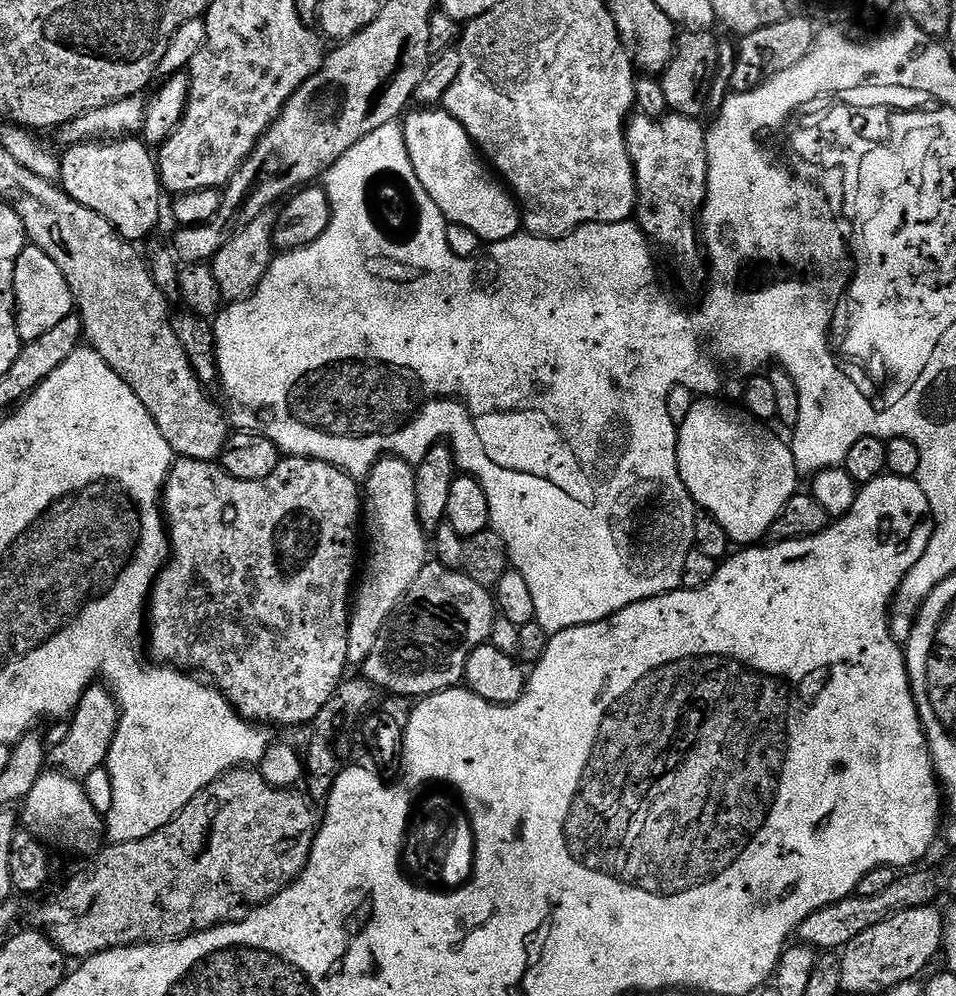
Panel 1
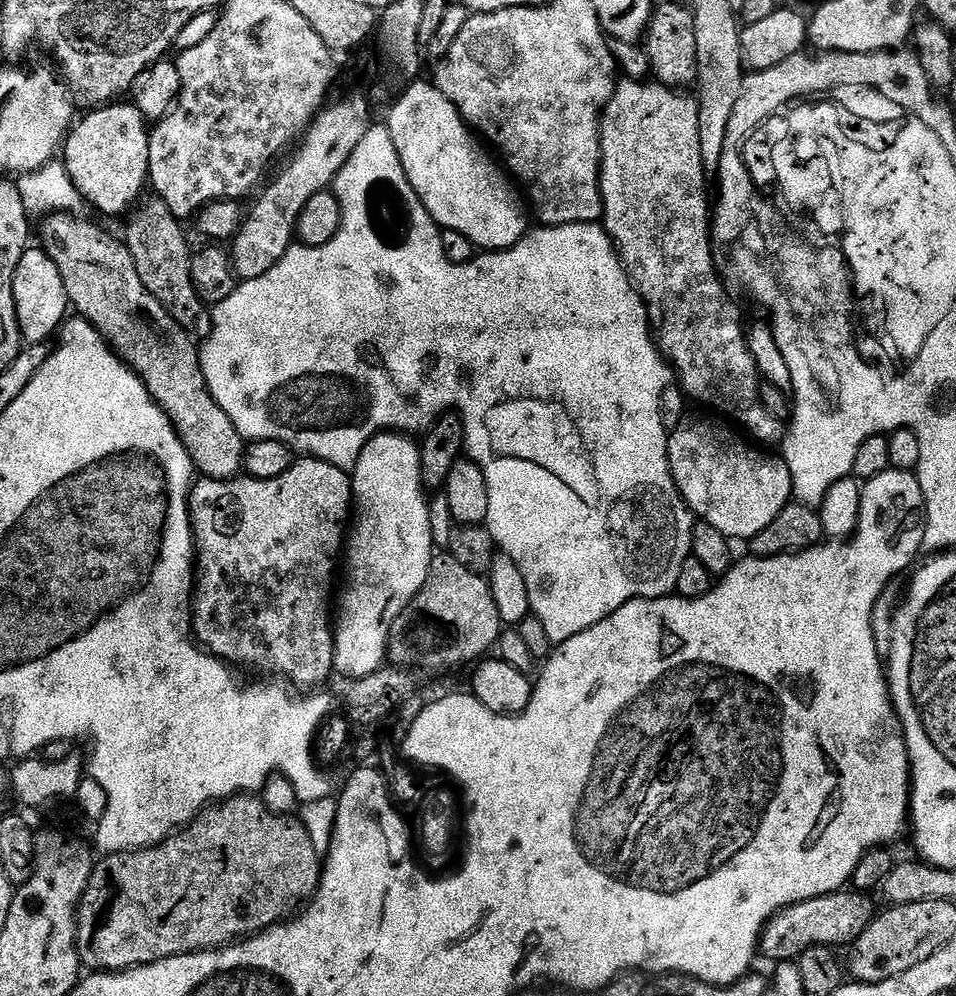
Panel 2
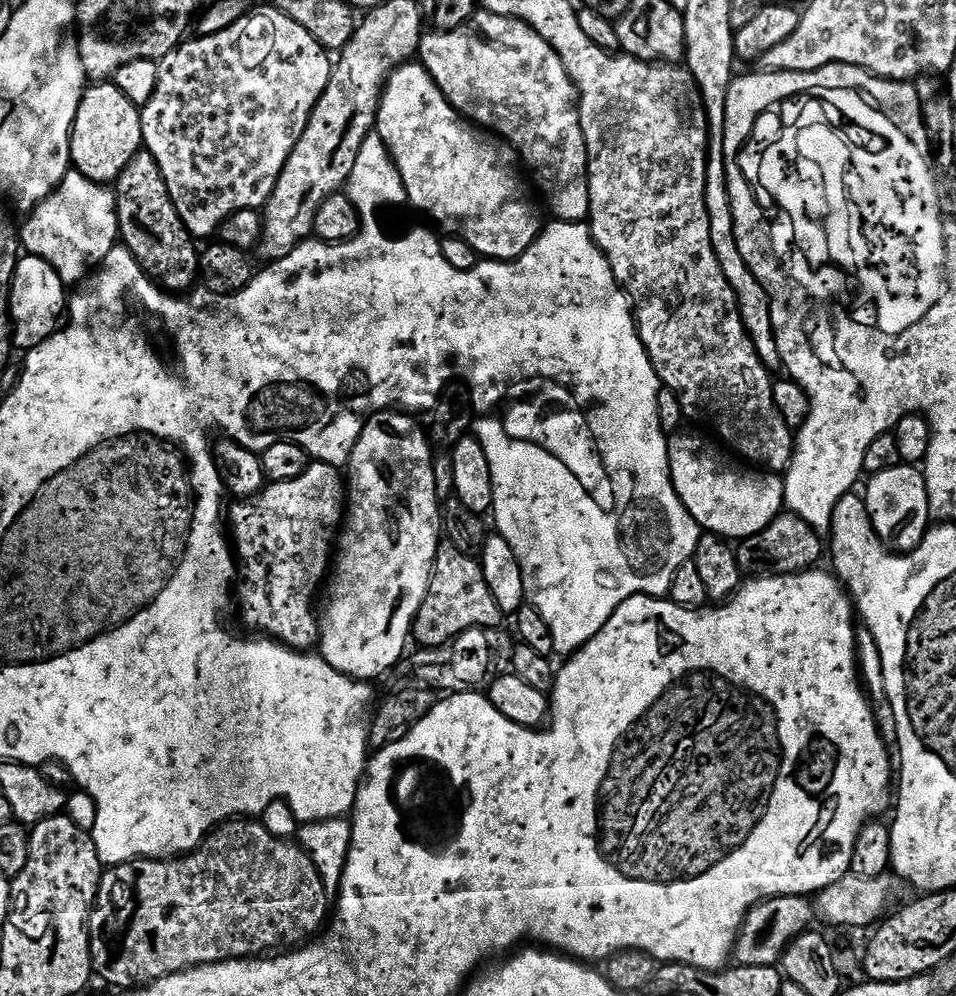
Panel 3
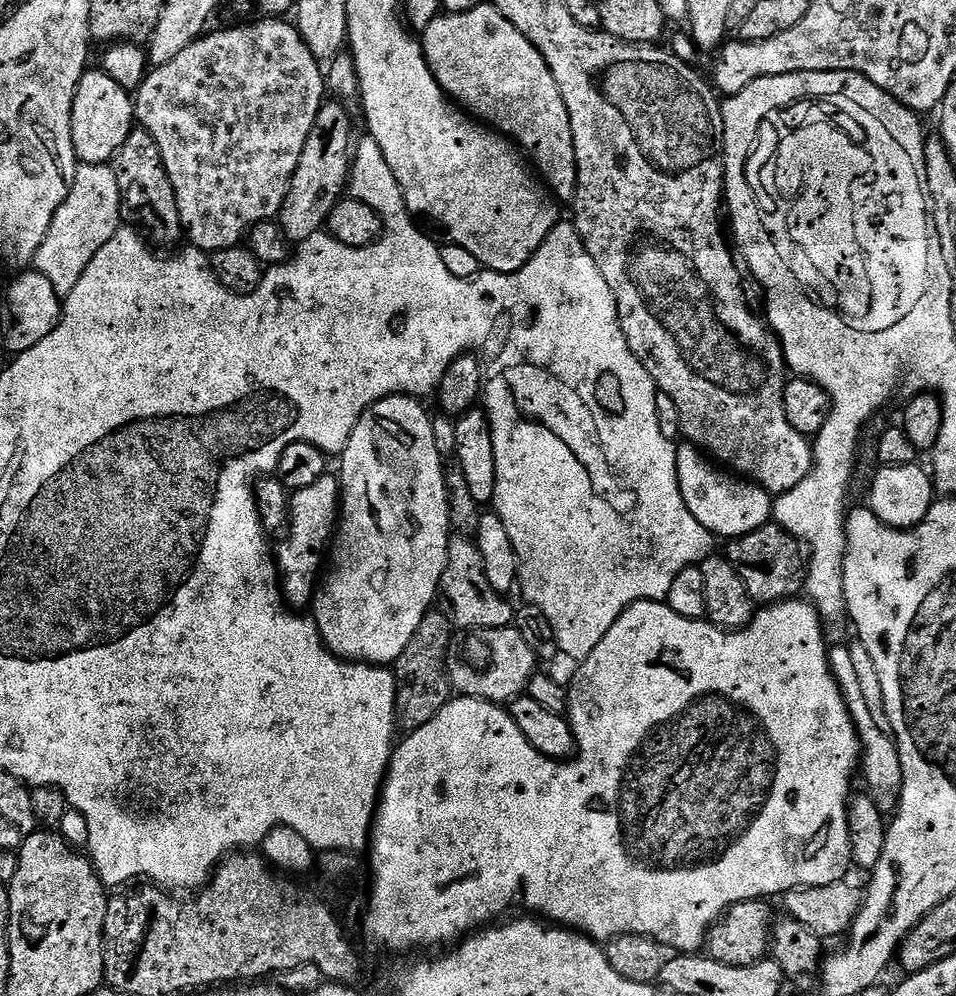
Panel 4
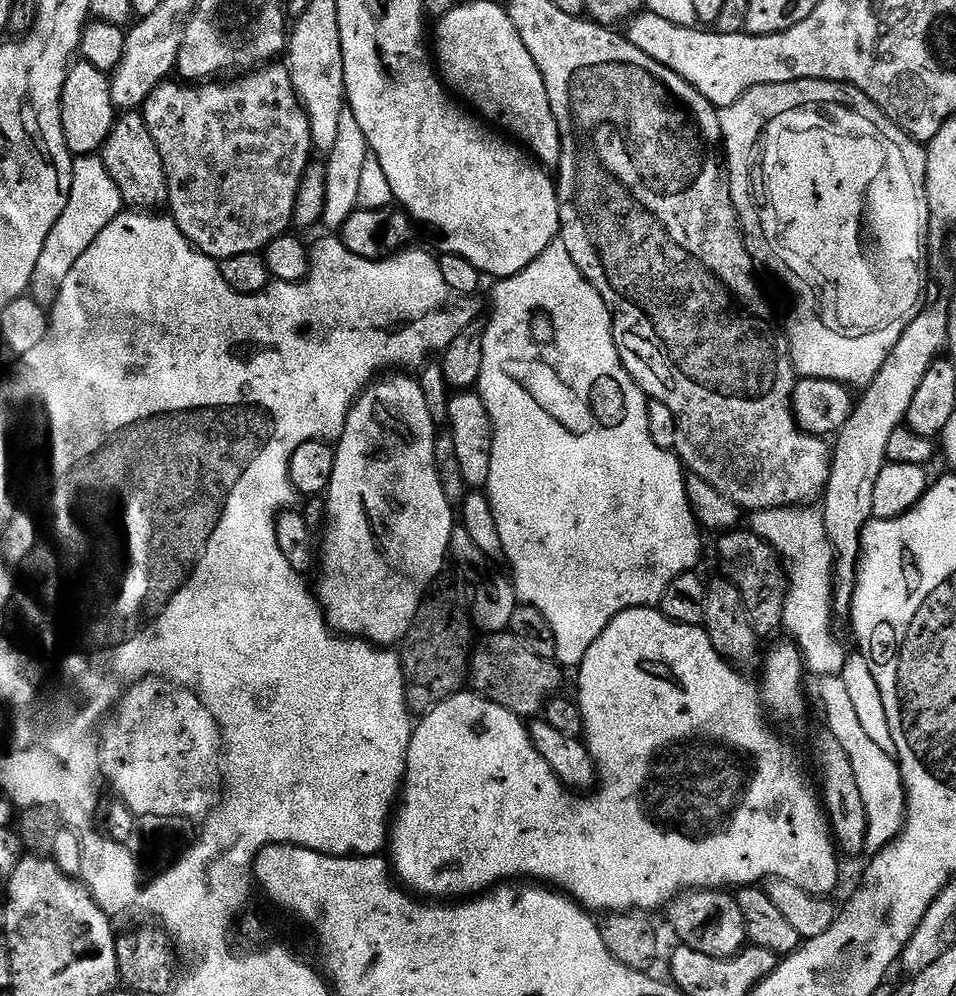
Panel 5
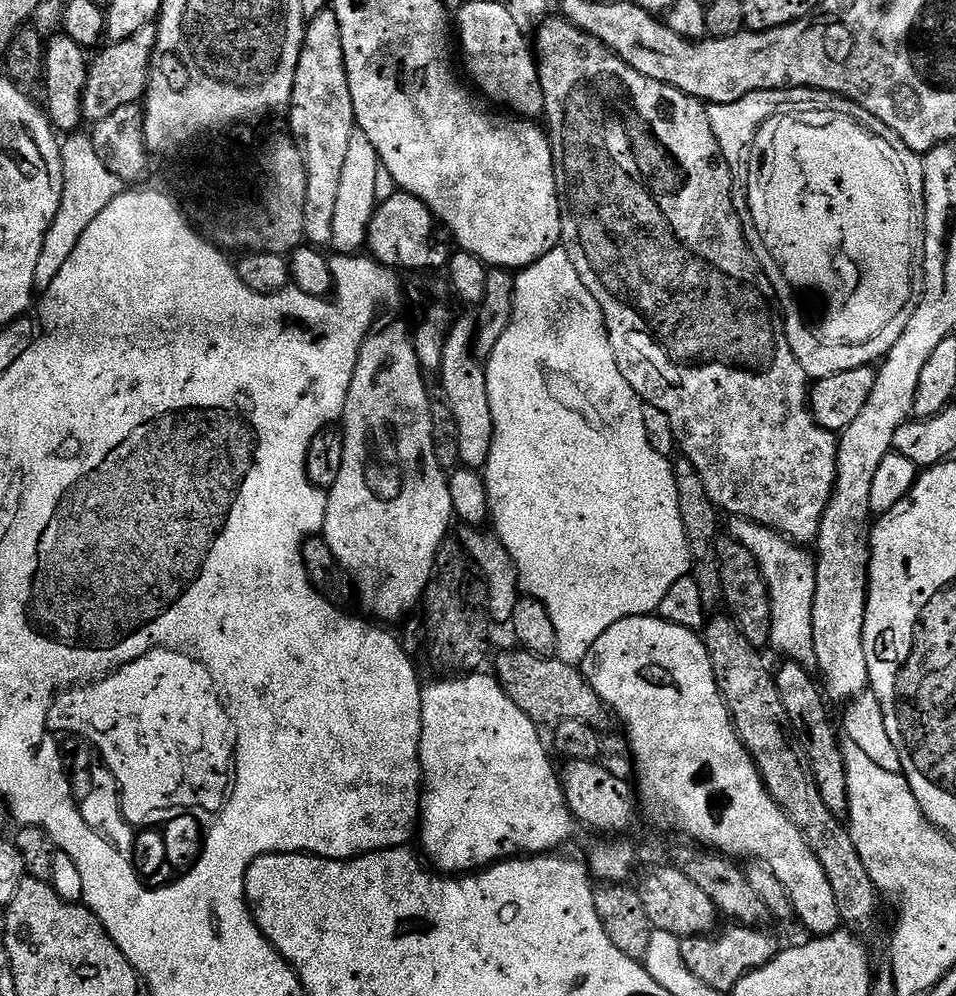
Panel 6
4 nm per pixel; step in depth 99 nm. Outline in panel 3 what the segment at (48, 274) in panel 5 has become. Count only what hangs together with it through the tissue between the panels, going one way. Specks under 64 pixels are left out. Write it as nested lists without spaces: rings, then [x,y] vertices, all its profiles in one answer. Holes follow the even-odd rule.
[[[73,168],[55,191],[32,210],[27,220],[20,228],[21,247],[27,255],[46,260],[66,286],[78,283],[90,266],[103,263],[119,241],[115,193]]]

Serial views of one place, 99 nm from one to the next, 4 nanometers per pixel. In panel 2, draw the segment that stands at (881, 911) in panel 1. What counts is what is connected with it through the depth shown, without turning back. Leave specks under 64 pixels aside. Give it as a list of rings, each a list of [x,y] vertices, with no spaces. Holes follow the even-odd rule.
[[[841,890],[792,904],[768,920],[764,933],[760,935],[759,955],[771,962],[796,962],[802,953],[814,946],[826,946],[833,950],[847,949],[856,943],[866,926],[870,926],[870,922],[876,919],[878,907],[872,899],[871,895],[862,892]]]

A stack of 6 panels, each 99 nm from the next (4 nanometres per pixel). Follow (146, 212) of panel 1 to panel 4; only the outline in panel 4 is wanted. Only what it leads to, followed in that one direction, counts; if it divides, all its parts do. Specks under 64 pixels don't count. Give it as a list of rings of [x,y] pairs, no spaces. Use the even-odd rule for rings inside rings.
[[[103,70],[92,71],[85,71],[72,103],[72,141],[81,165],[107,165],[115,161],[118,150],[122,150],[126,138],[130,138],[134,130],[136,105],[129,89],[118,86]]]

